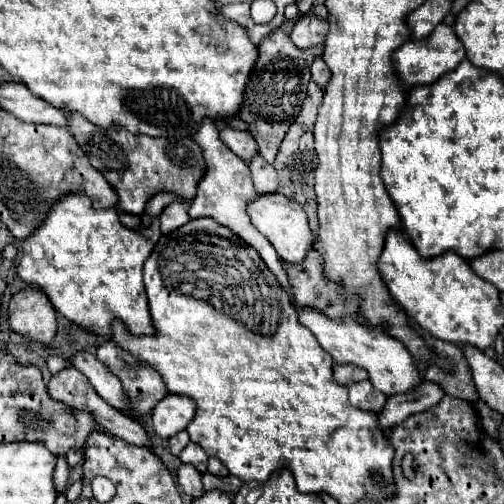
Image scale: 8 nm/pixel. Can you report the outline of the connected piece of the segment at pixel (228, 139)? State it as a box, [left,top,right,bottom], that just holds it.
[219,128,257,162]

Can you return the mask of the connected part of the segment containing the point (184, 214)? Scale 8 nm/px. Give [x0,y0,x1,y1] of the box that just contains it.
[159,202,189,234]

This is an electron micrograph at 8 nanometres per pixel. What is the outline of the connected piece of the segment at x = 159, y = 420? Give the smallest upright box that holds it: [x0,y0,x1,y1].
[151,394,195,438]

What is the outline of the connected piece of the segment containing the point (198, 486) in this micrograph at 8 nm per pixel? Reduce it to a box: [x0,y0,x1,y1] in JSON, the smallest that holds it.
[177,464,203,498]

